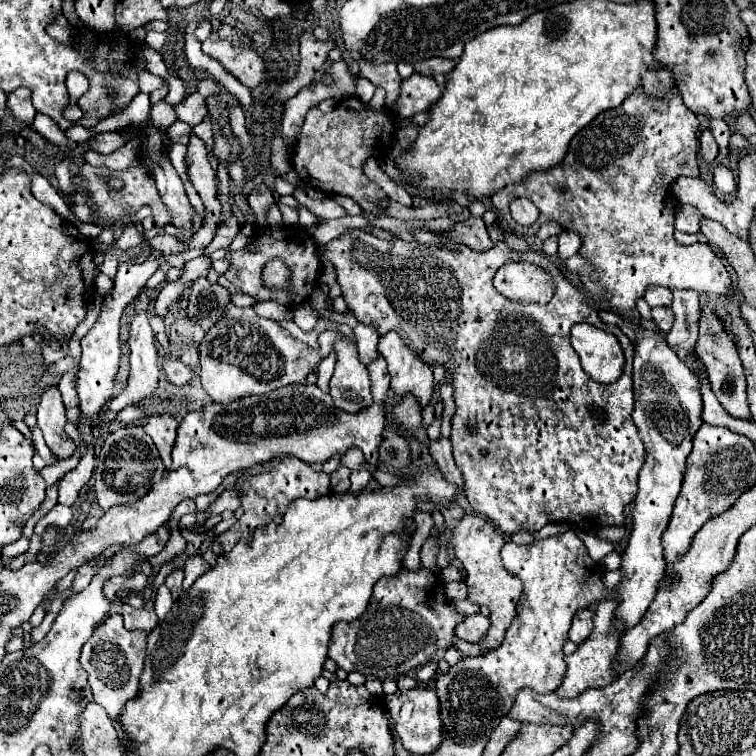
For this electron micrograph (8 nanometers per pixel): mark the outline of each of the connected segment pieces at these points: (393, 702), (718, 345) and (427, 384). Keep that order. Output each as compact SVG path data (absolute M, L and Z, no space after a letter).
M410 689L398 695L386 695L388 711L394 719L394 729L402 739L404 747L414 755L430 755L444 741L442 717L440 717L440 701L432 689Z
M702 307L702 313L700 313L700 337L698 337L698 343L696 343L696 353L706 363L708 379L710 379L712 391L714 391L716 399L720 401L720 405L734 419L750 421L750 409L748 409L748 403L746 403L746 377L744 377L744 371L742 371L742 363L738 359L738 353L736 353L736 347L732 345L730 335L724 331L722 323L710 311L710 307Z
M398 333L382 335L378 341L378 351L386 357L388 373L392 377L392 391L396 395L412 393L422 407L428 405L434 387L432 367L428 367L416 351L408 349L408 345L400 341Z

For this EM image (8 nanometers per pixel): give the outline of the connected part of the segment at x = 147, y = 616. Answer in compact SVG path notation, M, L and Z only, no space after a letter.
M130 605L122 607L122 617L124 617L124 625L126 629L142 629L142 631L152 631L158 623L158 617L154 613L154 609L132 609Z

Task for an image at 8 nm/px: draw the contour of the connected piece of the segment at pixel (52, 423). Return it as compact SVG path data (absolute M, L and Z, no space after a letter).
M50 389L42 395L38 405L38 427L44 433L46 445L58 459L68 459L74 455L76 445L64 441L64 425L66 425L66 411L62 405L62 397L58 389Z

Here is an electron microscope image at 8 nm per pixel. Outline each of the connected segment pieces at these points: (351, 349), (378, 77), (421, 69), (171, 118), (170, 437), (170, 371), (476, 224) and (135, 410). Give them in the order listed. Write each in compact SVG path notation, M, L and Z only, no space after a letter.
M346 337L334 343L334 351L338 355L336 371L330 379L330 395L334 407L348 413L358 413L360 409L372 405L366 365L358 361L356 345Z
M360 61L360 77L366 77L368 81L372 81L376 87L386 89L386 107L394 109L396 105L396 97L400 93L400 85L402 85L402 77L396 71L396 65L372 65L368 61Z
M432 57L432 59L426 59L426 61L420 61L420 63L416 63L414 65L414 69L418 71L418 73L422 73L422 75L438 75L438 73L442 73L442 75L446 75L446 73L450 73L452 69L454 69L454 61L452 59L444 59L444 57Z
M158 101L152 105L152 123L154 125L172 125L176 121L174 107L166 101Z
M162 415L162 417L150 417L144 425L144 431L150 435L150 439L154 441L164 465L172 463L172 445L176 443L176 429L178 429L178 421Z
M164 361L164 371L166 379L174 385L188 385L196 377L196 371L182 361Z
M472 215L470 219L466 219L462 223L456 223L454 229L446 235L452 235L452 239L456 243L464 243L474 251L488 251L492 247L492 241L488 237L488 231L484 227L482 217Z
M130 405L119 411L116 415L116 421L124 422L126 424L133 423L136 420L145 421L147 415L140 411L140 408L137 405Z

